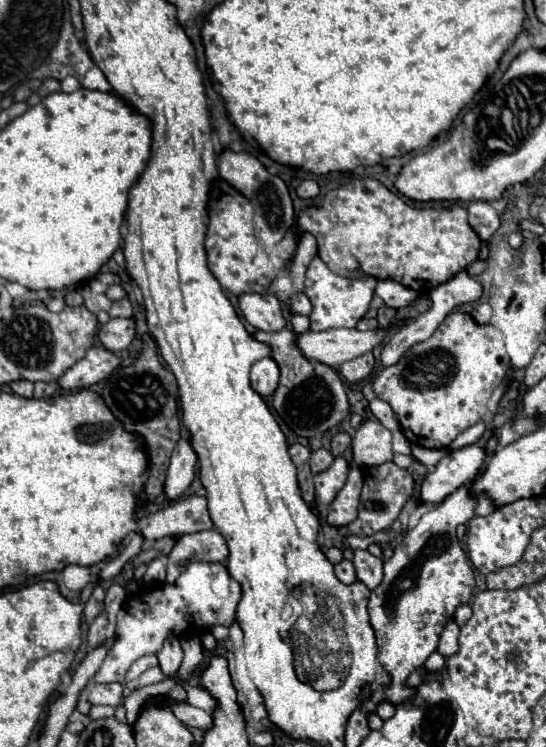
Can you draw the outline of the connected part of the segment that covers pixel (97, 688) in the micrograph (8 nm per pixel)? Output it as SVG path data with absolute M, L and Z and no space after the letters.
M120 683L94 685L92 693L88 695L88 701L92 705L112 705L112 707L116 707L118 703L122 703L122 685Z

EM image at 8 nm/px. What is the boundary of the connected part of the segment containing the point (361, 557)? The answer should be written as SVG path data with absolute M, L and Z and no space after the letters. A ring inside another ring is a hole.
M354 551L354 567L358 581L362 581L368 589L376 589L382 581L382 559L374 557L370 551Z

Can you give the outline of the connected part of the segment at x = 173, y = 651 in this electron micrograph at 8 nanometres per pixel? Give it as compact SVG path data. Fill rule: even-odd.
M168 637L164 641L164 647L160 649L158 653L158 661L160 661L160 669L166 673L166 675L172 675L180 669L180 663L182 663L182 647L180 647L180 641L178 637Z

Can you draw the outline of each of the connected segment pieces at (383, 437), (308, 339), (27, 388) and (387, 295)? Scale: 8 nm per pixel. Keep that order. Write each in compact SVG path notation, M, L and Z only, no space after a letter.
M364 421L352 439L354 463L358 467L376 467L392 461L392 433L380 421Z
M328 329L328 331L306 331L296 337L296 347L306 359L314 359L318 363L338 367L344 361L356 359L372 351L382 339L386 331L358 331L358 329Z
M12 381L12 383L10 383L10 389L12 389L16 395L30 399L30 397L32 397L32 391L34 391L34 385L32 385L30 381Z
M380 279L376 285L376 295L394 309L400 307L408 307L412 305L416 299L420 299L418 291L412 291L410 287L404 287L402 283L396 283L394 279Z

